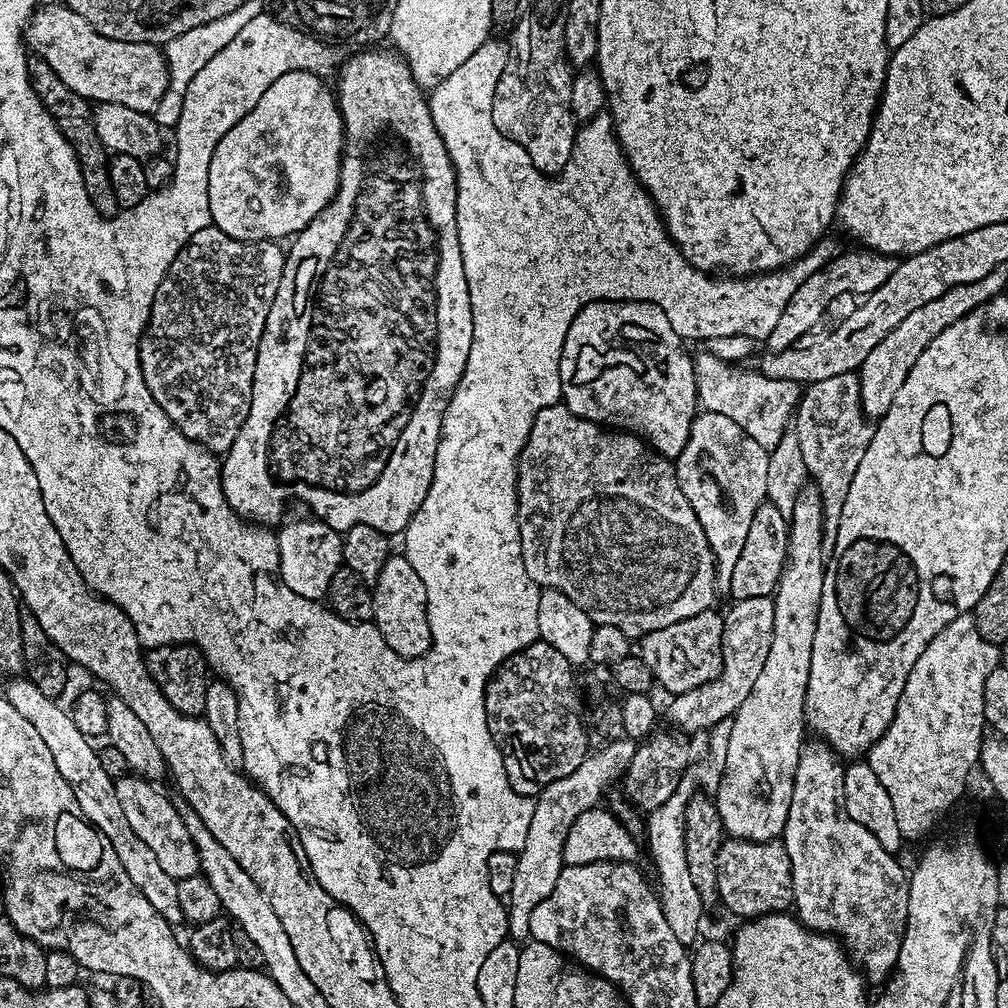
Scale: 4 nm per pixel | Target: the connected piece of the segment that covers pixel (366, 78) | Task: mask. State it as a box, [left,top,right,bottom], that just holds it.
[220,50,474,534]

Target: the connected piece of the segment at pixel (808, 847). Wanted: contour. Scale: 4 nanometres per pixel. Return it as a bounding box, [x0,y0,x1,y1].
[782,738,910,986]

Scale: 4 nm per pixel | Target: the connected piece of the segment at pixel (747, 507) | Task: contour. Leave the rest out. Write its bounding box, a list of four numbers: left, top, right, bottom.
[675,411,769,590]

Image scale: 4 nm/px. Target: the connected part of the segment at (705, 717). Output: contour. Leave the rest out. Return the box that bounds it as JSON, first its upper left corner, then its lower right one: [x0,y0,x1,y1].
[668,596,775,733]

